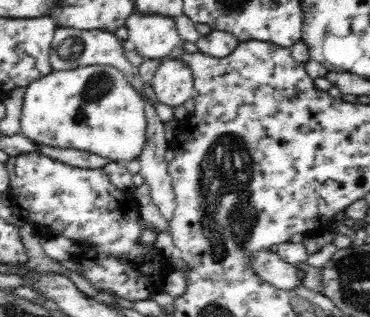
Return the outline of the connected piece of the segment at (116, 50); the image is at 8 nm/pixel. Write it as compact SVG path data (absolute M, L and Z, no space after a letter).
M62 27L57 28L53 33L49 62L52 69L56 71L68 71L77 67L93 65L116 67L124 73L137 92L144 92L144 82L138 74L138 68L126 58L124 51L125 43L110 32Z

